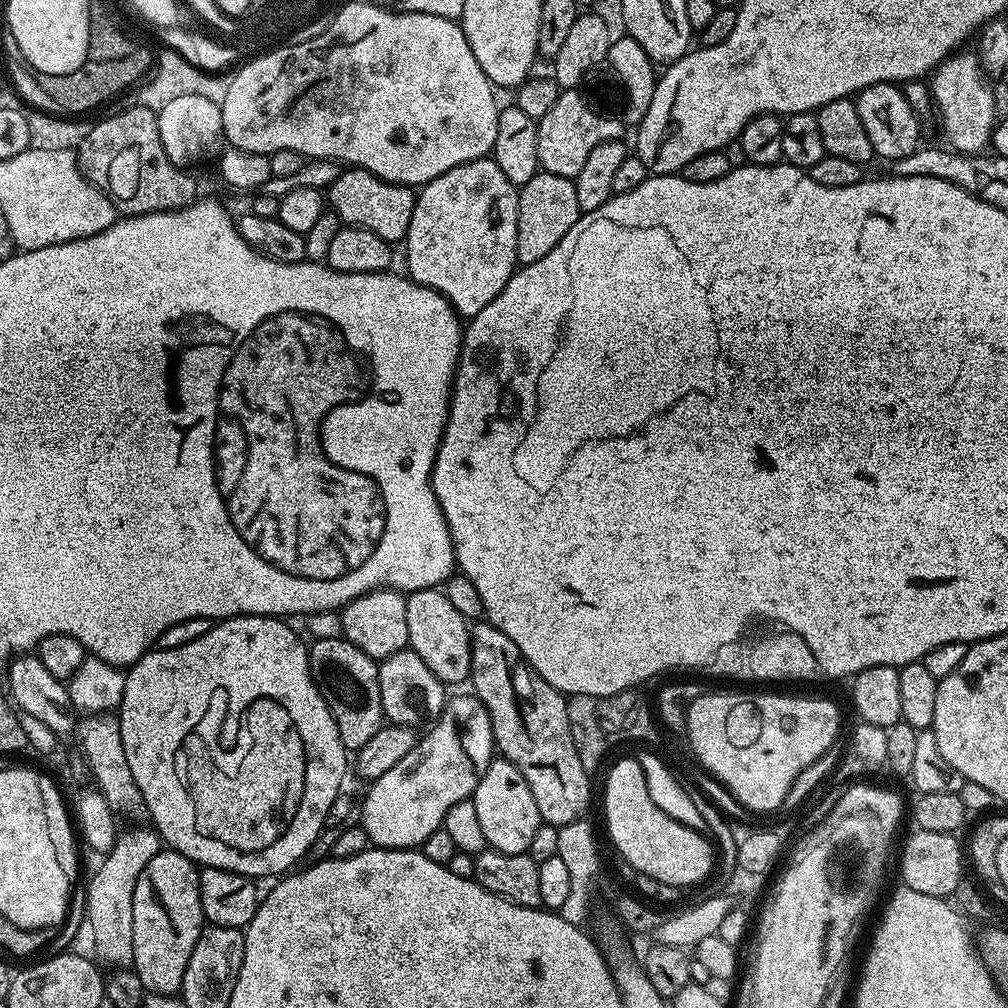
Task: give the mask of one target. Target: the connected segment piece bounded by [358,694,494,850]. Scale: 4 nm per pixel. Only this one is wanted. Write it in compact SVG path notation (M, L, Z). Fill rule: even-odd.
M475 694L467 695L456 696L453 700L451 697L445 703L443 712L427 729L428 736L421 735L406 758L402 758L395 766L390 766L386 774L367 785L364 805L361 808L359 805L358 808L358 820L360 816L359 823L375 847L419 849L430 838L430 834L443 829L450 806L458 806L458 802L469 799L475 792L480 773L488 769L489 762L494 758L494 745L492 723L486 706Z

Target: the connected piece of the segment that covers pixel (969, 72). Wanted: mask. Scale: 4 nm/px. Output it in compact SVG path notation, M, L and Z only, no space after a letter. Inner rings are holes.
M957 51L931 73L931 96L935 115L938 118L940 115L940 132L945 140L943 143L953 152L980 154L989 147L998 111L996 96L992 93L993 81L981 66L979 55L975 51L968 51Z

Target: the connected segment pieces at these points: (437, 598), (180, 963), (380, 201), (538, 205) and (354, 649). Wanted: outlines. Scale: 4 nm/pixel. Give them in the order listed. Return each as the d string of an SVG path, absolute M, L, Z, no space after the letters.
M427 588L409 592L406 596L406 630L408 647L434 670L434 674L445 686L460 684L471 677L470 658L472 657L472 633L470 624L457 607L450 602L440 588Z
M161 850L134 882L134 954L131 967L152 994L176 994L186 962L206 927L200 897L200 868L181 852Z
M348 166L343 171L344 173L326 188L327 203L340 219L341 225L365 228L389 242L403 241L410 230L410 217L414 215L416 192L407 184L391 184L364 168Z
M543 170L536 172L530 182L519 185L518 188L518 234L516 235L516 258L521 265L530 262L538 262L538 258L546 258L566 234L570 234L570 226L580 220L582 213L578 206L578 190L576 189L575 179L550 174Z
M343 635L334 638L312 640L308 644L310 674L338 726L340 741L345 749L355 750L366 746L378 730L385 727L382 710L382 690L378 690L378 664L372 660L354 642L344 639Z

